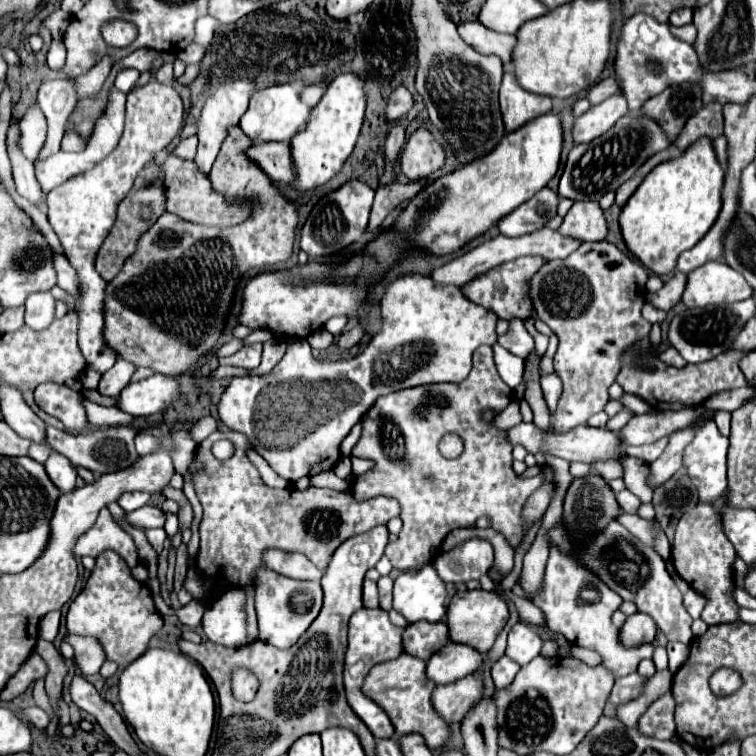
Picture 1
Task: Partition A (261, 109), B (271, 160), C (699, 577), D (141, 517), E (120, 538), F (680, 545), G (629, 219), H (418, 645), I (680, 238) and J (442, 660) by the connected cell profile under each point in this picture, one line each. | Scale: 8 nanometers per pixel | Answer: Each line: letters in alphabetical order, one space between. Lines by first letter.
A
B
C F
D
E
G I
H
J

